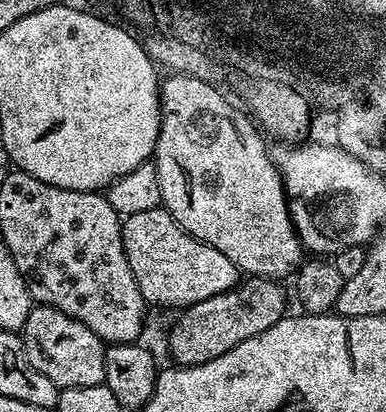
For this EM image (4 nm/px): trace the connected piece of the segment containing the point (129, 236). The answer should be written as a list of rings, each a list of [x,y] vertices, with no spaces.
[[[165,206],[125,212],[122,215],[122,240],[132,263],[132,273],[140,285],[140,293],[146,306],[154,311],[157,309],[164,309],[163,311],[168,313],[192,311],[195,307],[201,307],[203,303],[233,294],[239,288],[237,286],[242,279],[244,280],[244,272],[228,256],[220,253],[220,249],[212,249],[212,245],[200,241],[195,235],[189,235],[179,225],[173,211]]]

